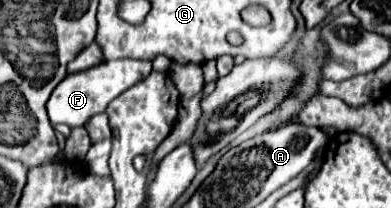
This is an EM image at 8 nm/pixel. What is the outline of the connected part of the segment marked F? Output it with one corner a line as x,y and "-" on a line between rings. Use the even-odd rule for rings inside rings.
108,60
90,70
68,74
54,88
48,100
48,118
52,124
68,124
70,128
84,126
94,114
104,112
110,100
114,100
134,84
142,82
150,72
152,72
152,61
149,60

